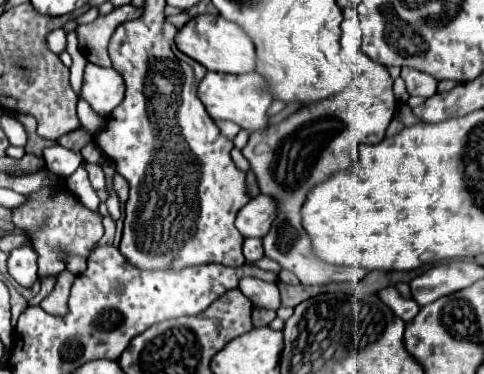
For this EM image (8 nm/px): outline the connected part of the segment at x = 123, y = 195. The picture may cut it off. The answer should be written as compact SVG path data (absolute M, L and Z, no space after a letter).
M116 175L116 177L114 177L114 189L116 189L116 193L118 193L118 197L120 197L122 205L126 205L130 185L128 185L128 181L126 181L122 175Z

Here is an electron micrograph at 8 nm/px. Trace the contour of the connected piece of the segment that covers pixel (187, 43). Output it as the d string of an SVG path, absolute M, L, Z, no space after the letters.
M196 15L192 21L188 21L176 35L176 45L186 53L188 57L202 63L208 71L220 71L220 73L252 73L256 71L256 53L250 37L246 37L246 31L242 27L226 21L220 15Z

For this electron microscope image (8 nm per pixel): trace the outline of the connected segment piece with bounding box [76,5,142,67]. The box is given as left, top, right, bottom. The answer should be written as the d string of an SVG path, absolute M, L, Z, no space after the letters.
M122 5L116 7L108 15L100 15L94 23L88 25L78 25L78 41L80 41L80 53L94 65L100 67L110 67L112 61L108 57L108 43L110 37L114 35L114 29L130 19L136 19L142 15L142 9L132 7L132 5Z

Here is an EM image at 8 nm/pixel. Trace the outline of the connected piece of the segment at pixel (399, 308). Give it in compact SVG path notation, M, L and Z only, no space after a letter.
M394 287L382 289L378 295L380 295L380 299L382 299L398 317L402 317L404 321L410 321L410 319L420 311L420 307L418 307L418 303L416 303L414 299L404 299L404 297L400 297Z

